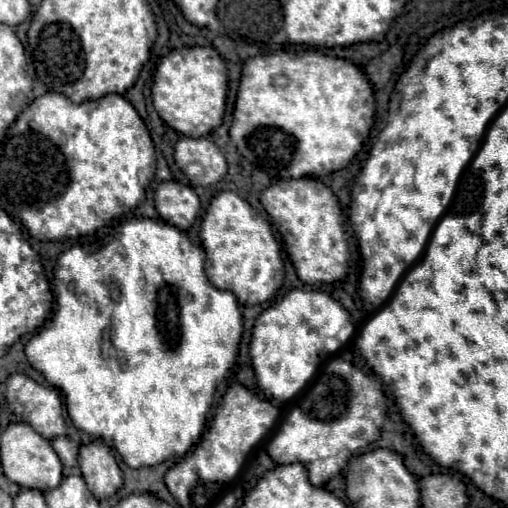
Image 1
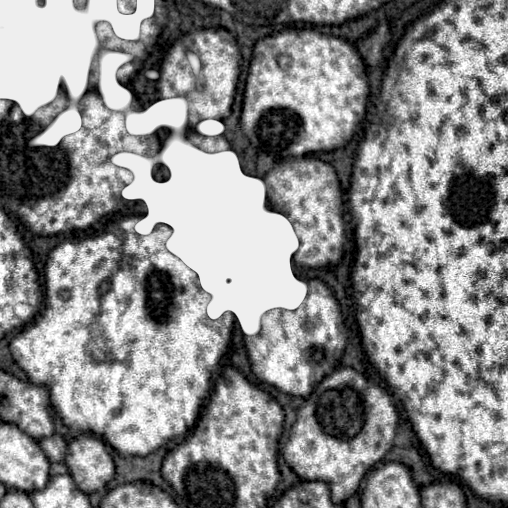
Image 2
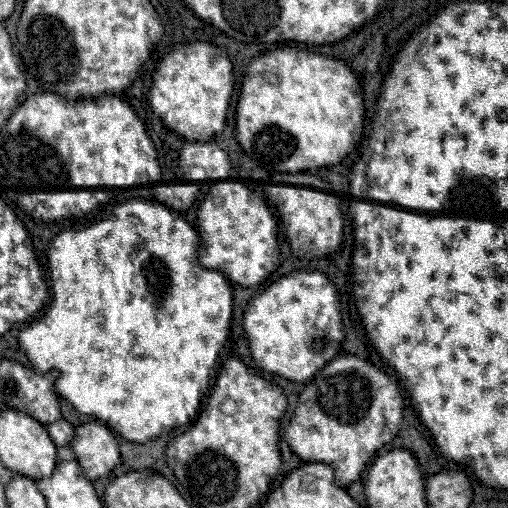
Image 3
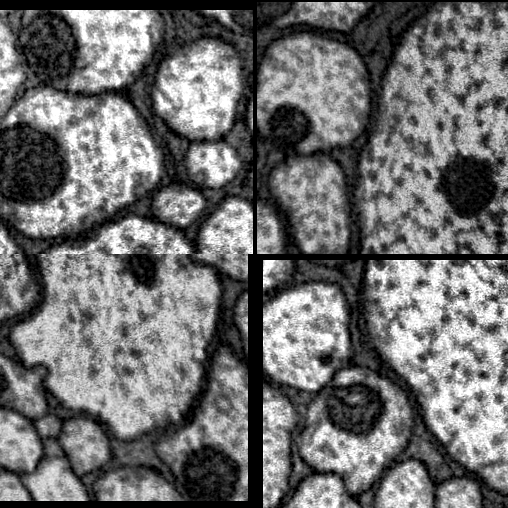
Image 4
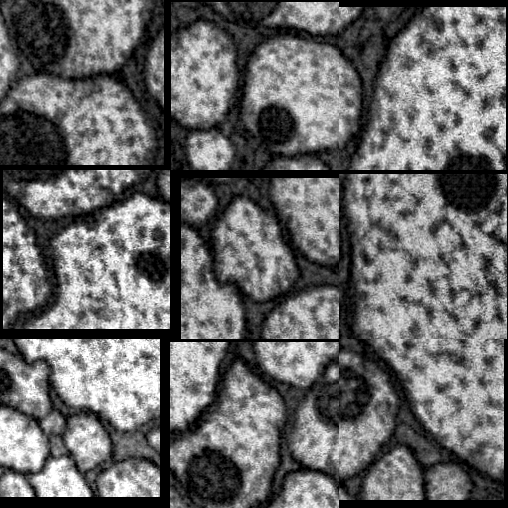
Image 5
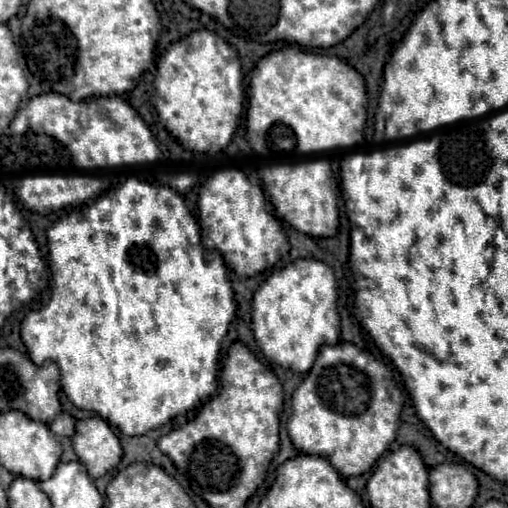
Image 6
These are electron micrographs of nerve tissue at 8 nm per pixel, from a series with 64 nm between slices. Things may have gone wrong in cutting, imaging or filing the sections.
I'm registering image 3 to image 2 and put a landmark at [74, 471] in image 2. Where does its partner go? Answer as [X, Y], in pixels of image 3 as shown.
[80, 459]

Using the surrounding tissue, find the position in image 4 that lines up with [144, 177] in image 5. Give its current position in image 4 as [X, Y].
[140, 198]

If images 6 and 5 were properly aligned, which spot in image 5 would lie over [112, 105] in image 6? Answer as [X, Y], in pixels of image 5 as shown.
[102, 81]

